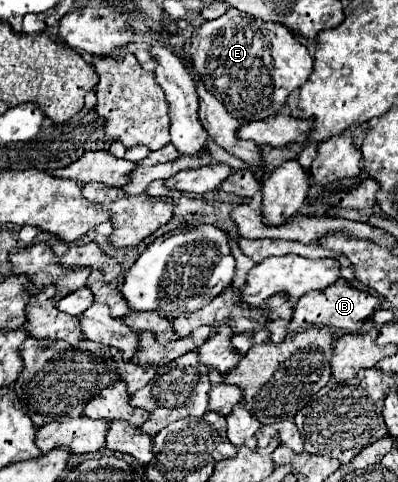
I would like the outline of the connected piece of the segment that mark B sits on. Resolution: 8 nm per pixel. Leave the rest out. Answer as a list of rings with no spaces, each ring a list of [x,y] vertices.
[[[340,278],[338,282],[334,282],[326,290],[308,292],[296,302],[290,330],[302,332],[302,330],[310,328],[312,324],[326,324],[326,326],[334,326],[334,328],[344,328],[348,332],[358,332],[362,328],[364,320],[370,318],[374,314],[374,310],[378,310],[378,304],[380,304],[380,298],[376,298],[368,290],[356,288],[356,286],[348,284],[344,278]]]

